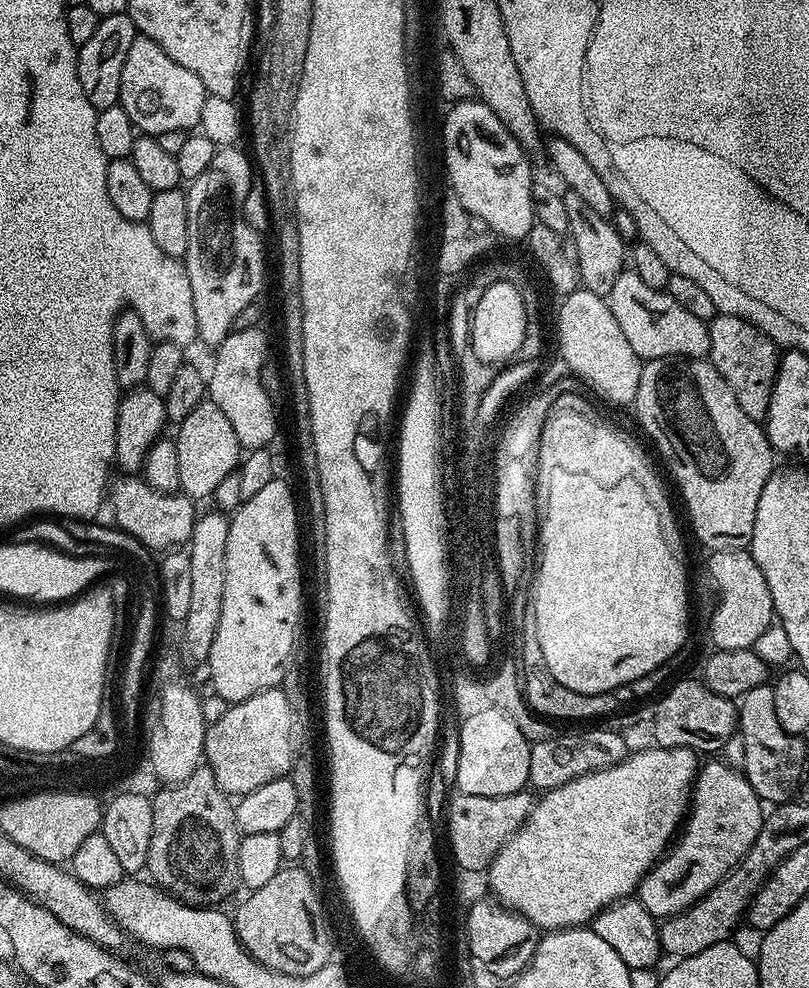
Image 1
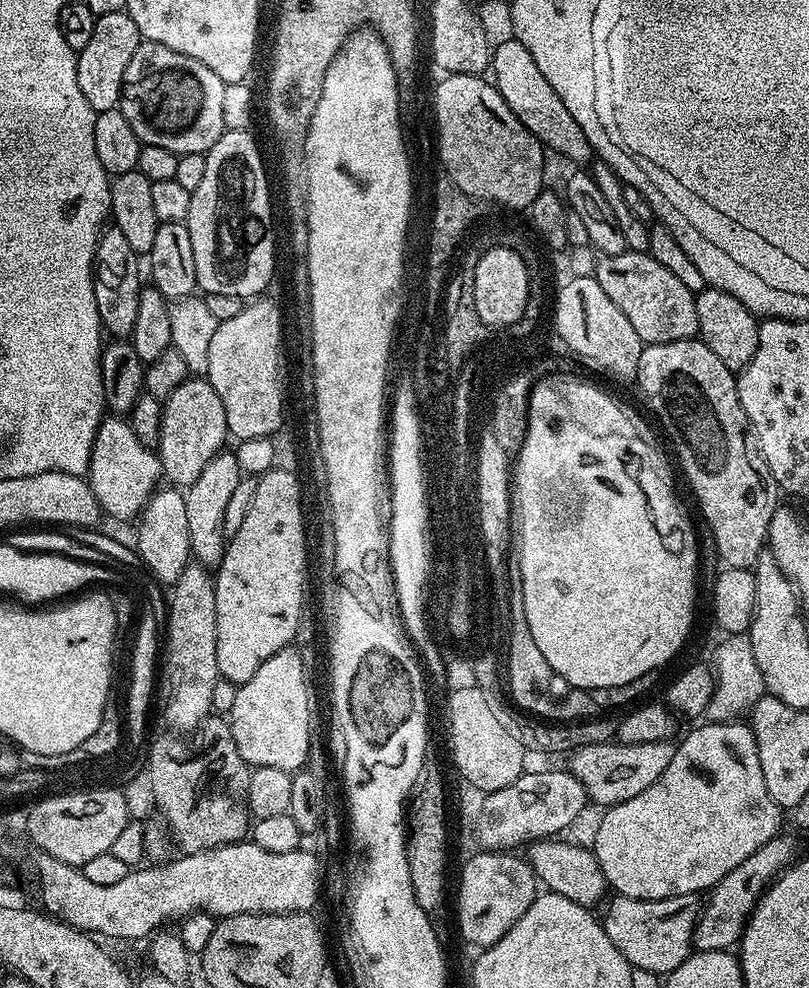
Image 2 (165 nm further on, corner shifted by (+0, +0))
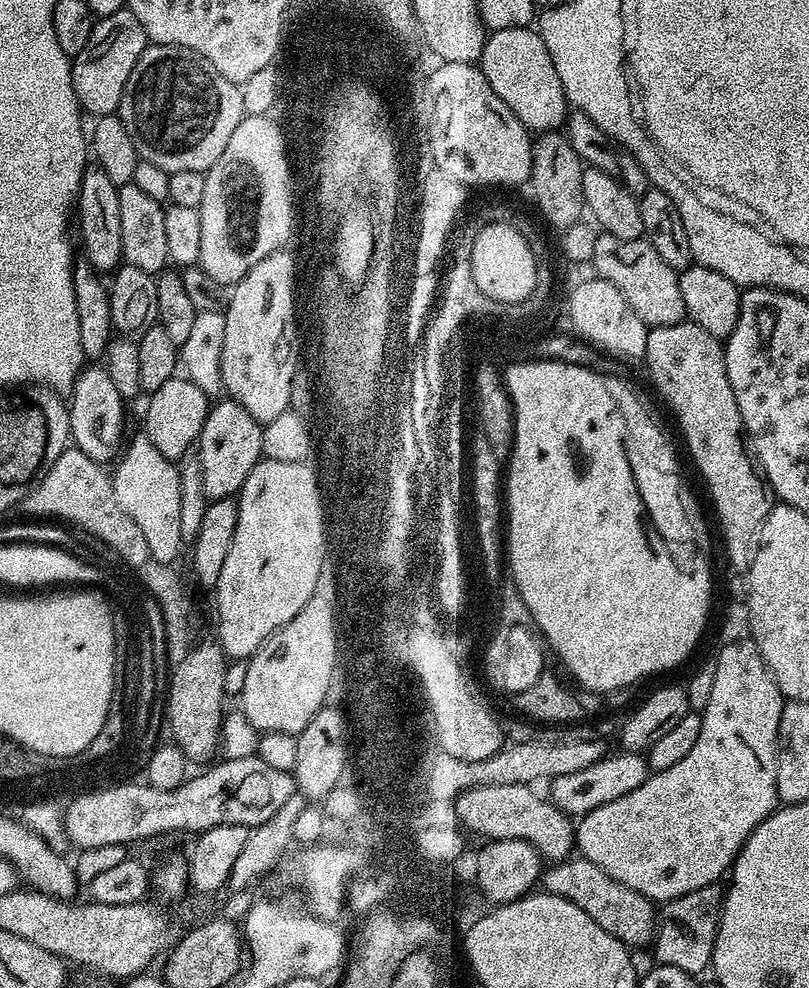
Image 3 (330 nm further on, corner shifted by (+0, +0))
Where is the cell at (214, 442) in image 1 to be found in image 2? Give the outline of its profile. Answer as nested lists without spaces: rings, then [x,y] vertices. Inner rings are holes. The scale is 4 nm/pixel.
[[[189,378],[170,394],[170,398],[163,401],[164,413],[162,414],[162,426],[160,427],[160,443],[158,455],[162,462],[164,480],[169,485],[181,490],[186,490],[194,482],[198,482],[202,470],[206,470],[210,458],[214,458],[219,452],[225,451],[226,442],[229,443],[228,427],[226,426],[226,406],[222,406],[222,398],[218,398],[218,390],[210,386],[207,378]]]

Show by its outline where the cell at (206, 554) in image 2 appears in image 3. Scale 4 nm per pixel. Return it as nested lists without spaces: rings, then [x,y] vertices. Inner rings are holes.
[[[224,398],[221,404],[213,403],[208,417],[200,431],[198,441],[198,459],[202,470],[204,495],[209,501],[227,500],[235,497],[246,482],[250,470],[260,463],[264,456],[262,434],[264,429],[259,420],[255,420],[242,405],[231,398]]]

